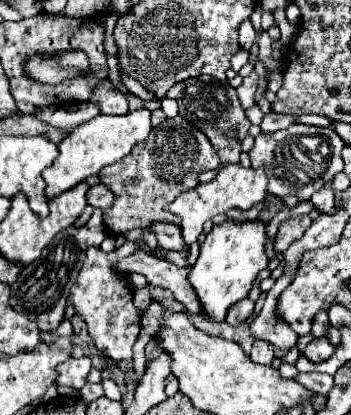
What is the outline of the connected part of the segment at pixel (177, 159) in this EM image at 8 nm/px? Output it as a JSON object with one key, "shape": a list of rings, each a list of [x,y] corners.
{"shape":[[[182,116],[164,120],[154,126],[148,140],[136,144],[128,156],[102,168],[100,182],[108,184],[116,194],[114,204],[104,210],[102,216],[106,228],[118,236],[130,232],[132,228],[148,228],[154,222],[180,224],[180,218],[166,212],[166,206],[178,196],[178,192],[194,188],[200,172],[214,168],[220,168],[220,156],[202,130],[188,126]]]}

